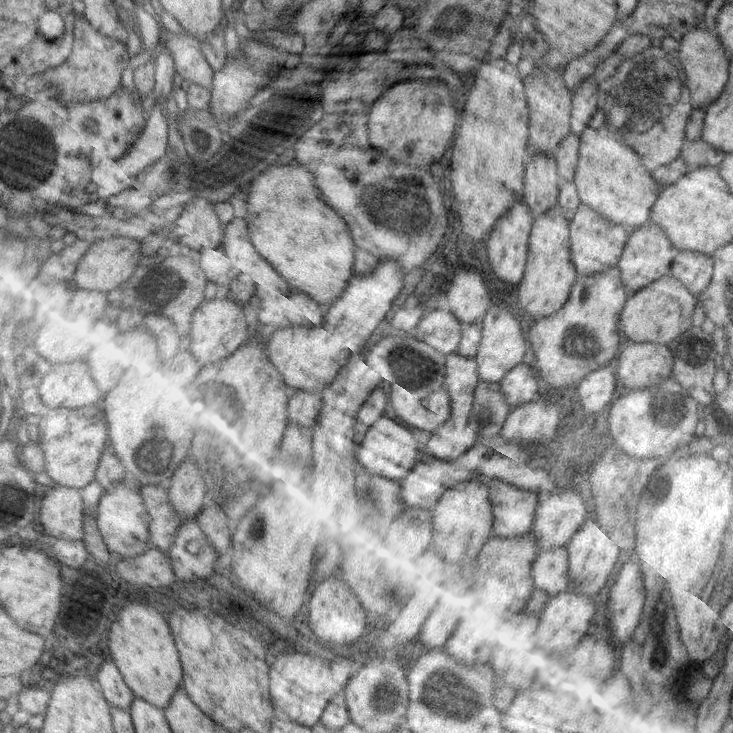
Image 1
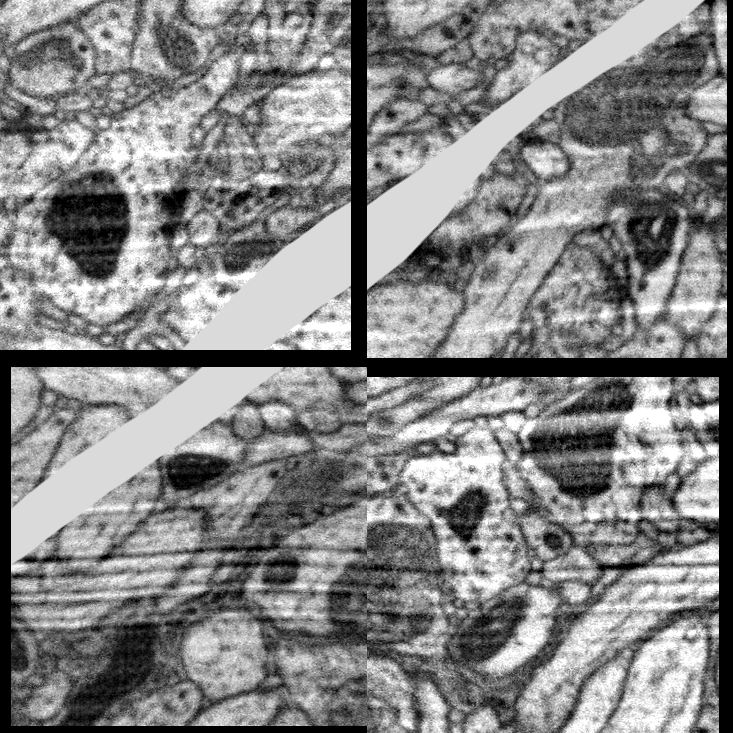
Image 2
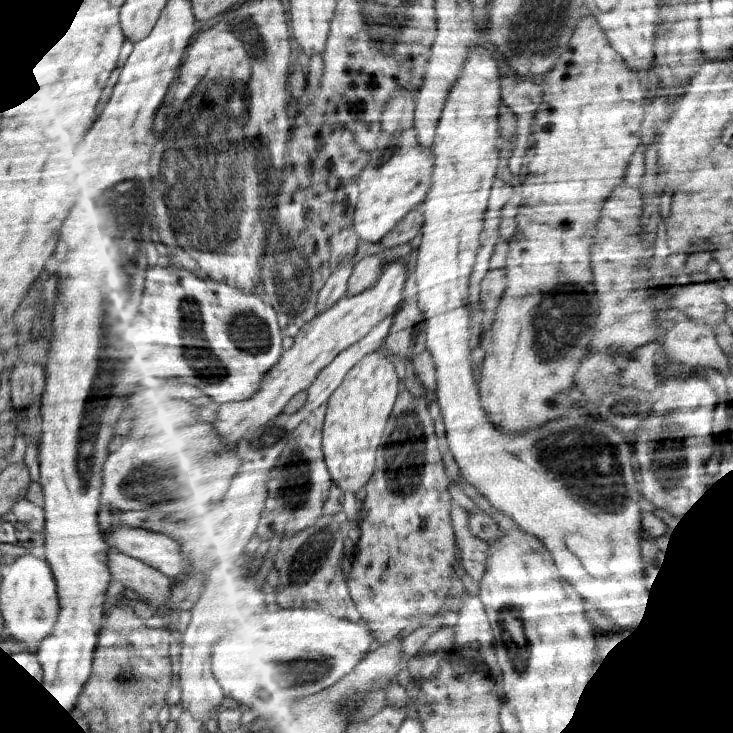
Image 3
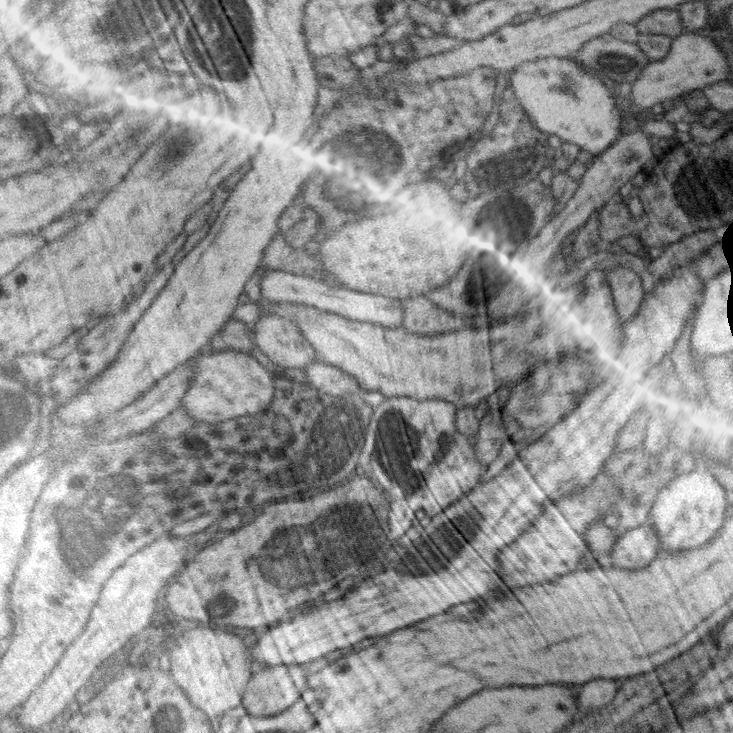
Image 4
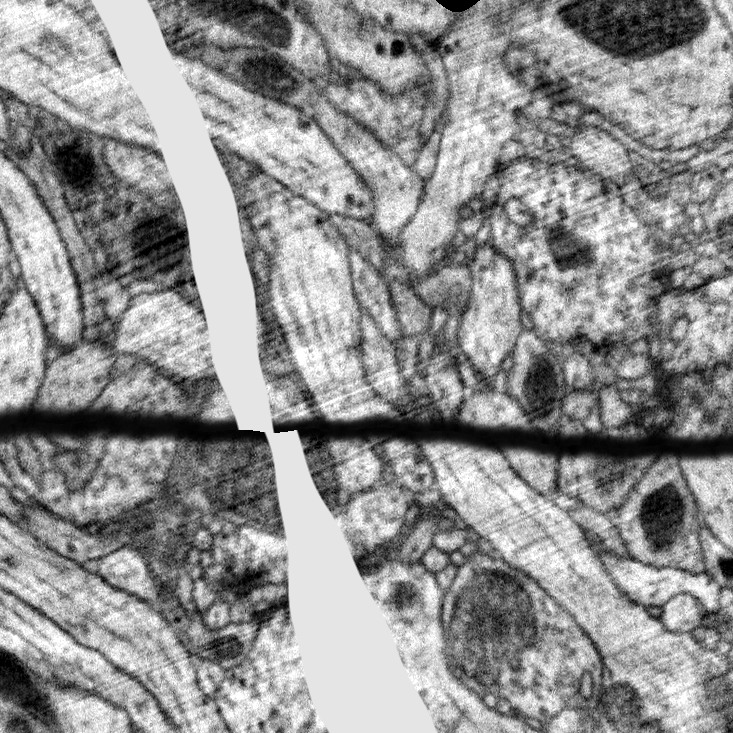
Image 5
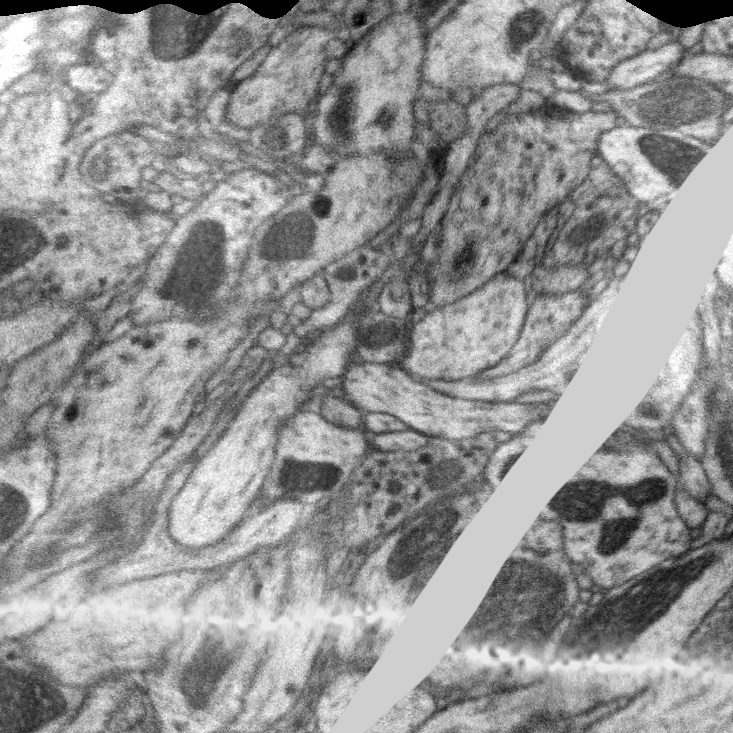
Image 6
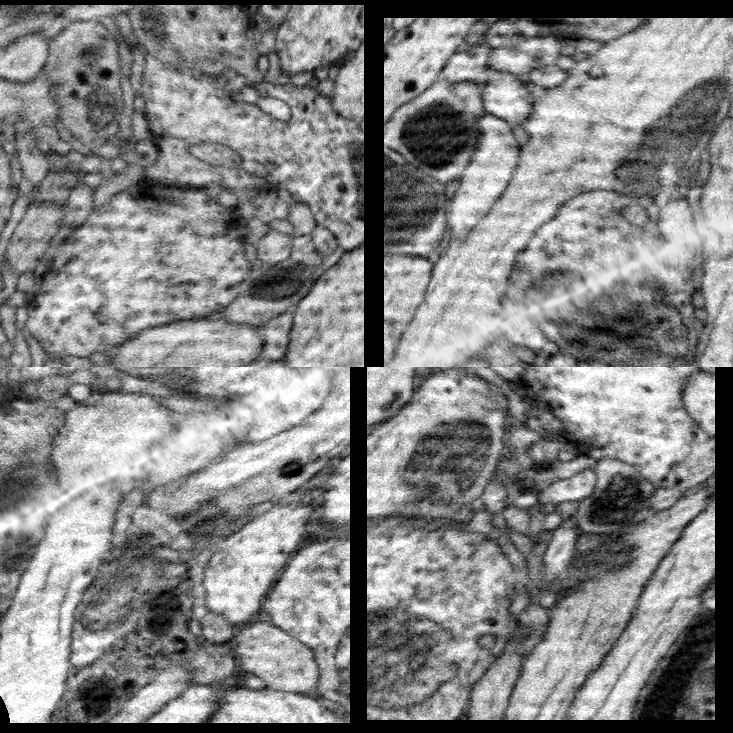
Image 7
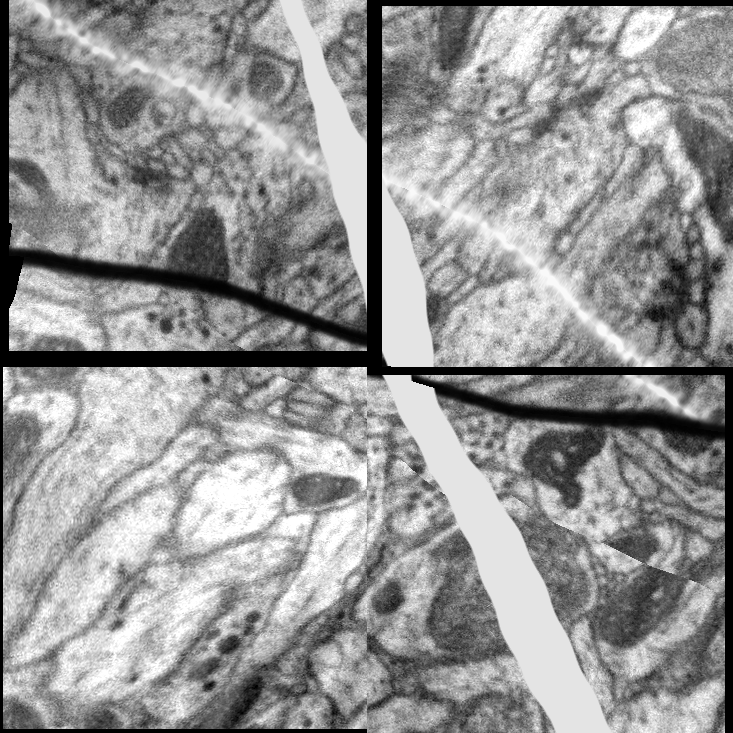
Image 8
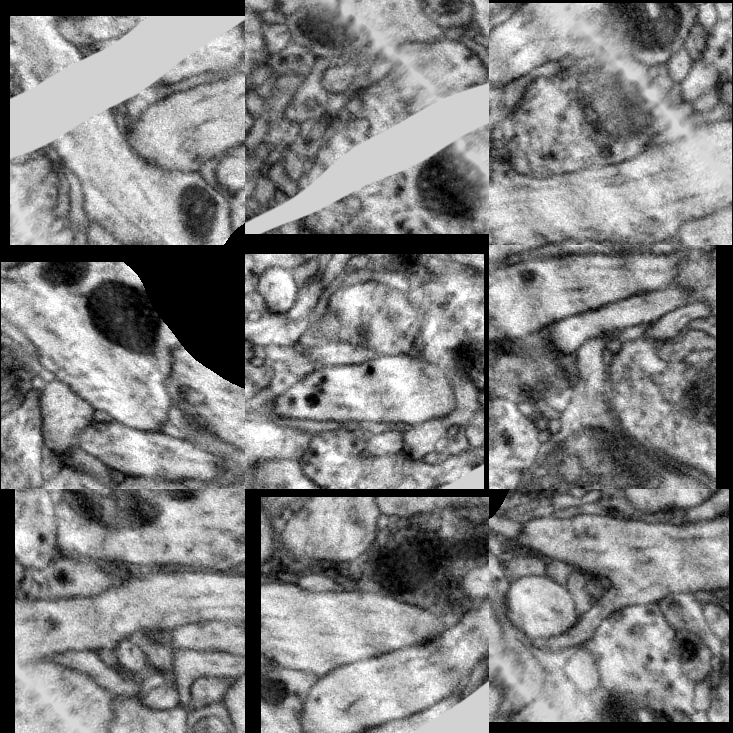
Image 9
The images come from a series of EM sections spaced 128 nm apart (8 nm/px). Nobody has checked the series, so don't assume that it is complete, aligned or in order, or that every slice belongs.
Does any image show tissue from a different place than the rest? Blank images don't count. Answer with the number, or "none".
1

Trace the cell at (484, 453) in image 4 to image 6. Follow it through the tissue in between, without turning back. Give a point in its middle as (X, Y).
(692, 472)

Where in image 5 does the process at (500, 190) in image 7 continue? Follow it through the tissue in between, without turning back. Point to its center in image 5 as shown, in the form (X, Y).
(647, 588)

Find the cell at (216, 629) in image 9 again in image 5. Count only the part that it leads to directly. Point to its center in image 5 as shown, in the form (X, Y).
(379, 358)

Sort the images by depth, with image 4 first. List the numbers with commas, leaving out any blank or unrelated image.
4, 3, 6, 8, 2, 9, 5, 7

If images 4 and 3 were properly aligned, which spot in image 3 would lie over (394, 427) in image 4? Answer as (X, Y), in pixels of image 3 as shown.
(257, 339)

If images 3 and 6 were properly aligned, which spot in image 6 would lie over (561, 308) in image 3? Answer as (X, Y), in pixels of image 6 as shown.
(280, 241)

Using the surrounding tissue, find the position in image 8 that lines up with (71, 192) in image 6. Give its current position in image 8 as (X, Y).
(92, 156)

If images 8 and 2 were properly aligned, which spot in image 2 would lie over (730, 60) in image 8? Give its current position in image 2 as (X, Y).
(636, 120)

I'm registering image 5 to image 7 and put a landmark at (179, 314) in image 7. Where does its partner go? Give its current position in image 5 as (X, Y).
(530, 288)

